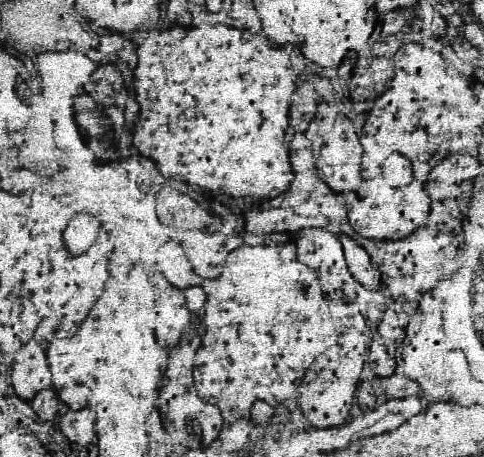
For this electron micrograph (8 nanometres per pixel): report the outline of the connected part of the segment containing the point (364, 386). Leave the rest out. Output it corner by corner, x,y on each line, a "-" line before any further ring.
363,381
363,383
359,385
359,389
357,389
357,401
359,401
367,411
375,409
375,389
373,389
371,383

